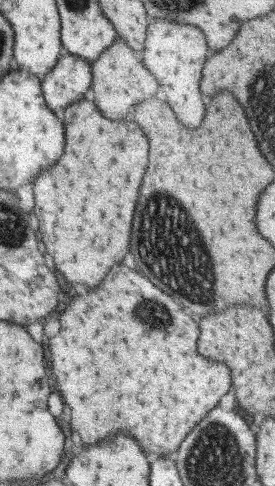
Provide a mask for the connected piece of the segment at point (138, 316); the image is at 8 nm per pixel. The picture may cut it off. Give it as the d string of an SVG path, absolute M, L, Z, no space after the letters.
M114 265L98 289L74 297L58 319L62 329L50 339L52 369L56 373L56 387L74 413L72 429L78 431L86 445L124 431L132 435L146 453L150 451L158 457L170 455L232 387L226 365L198 355L198 323L194 323L170 295L148 279L144 281L134 269Z

